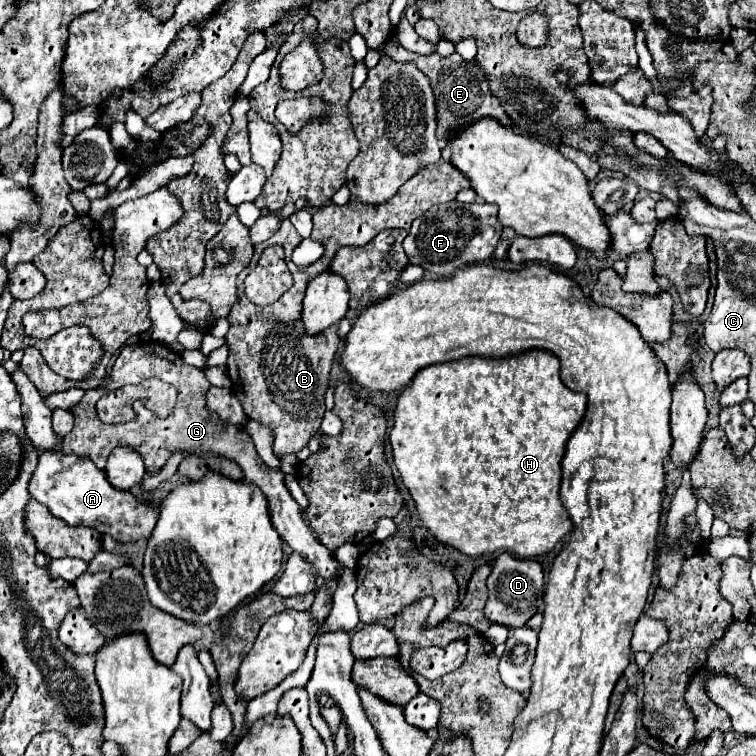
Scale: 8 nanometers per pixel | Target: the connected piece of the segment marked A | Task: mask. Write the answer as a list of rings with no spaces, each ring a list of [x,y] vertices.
[[[41,451],[37,469],[29,483],[31,497],[45,505],[51,515],[63,519],[69,525],[85,525],[97,529],[101,535],[109,533],[115,541],[135,543],[149,539],[159,517],[159,507],[147,505],[135,499],[129,491],[111,487],[101,469],[91,459],[77,455],[63,455],[61,451]]]

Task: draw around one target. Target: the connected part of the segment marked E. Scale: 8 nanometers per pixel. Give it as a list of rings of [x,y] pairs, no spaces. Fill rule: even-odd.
[[[411,53],[409,61],[415,63],[431,79],[431,87],[433,87],[435,103],[437,103],[437,139],[447,141],[447,139],[451,139],[451,135],[457,135],[457,131],[461,131],[461,127],[467,127],[483,117],[497,119],[505,127],[511,125],[499,99],[495,95],[491,95],[483,69],[475,61],[463,61],[463,57],[459,53],[453,53],[447,57],[441,57],[437,53],[421,57],[421,55]]]

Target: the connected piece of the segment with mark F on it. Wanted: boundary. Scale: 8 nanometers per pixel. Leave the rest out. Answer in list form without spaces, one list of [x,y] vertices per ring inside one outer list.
[[[449,201],[431,207],[425,215],[417,217],[403,241],[405,255],[409,263],[423,267],[439,277],[449,277],[457,269],[485,261],[493,255],[499,239],[501,239],[503,225],[497,219],[495,205],[489,203],[473,203],[465,205],[459,201]]]

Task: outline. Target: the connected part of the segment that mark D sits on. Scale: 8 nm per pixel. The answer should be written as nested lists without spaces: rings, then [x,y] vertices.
[[[501,553],[493,563],[487,587],[489,587],[489,601],[485,607],[485,615],[493,623],[517,629],[523,627],[539,611],[543,599],[543,569],[535,559],[515,559],[509,553]]]

